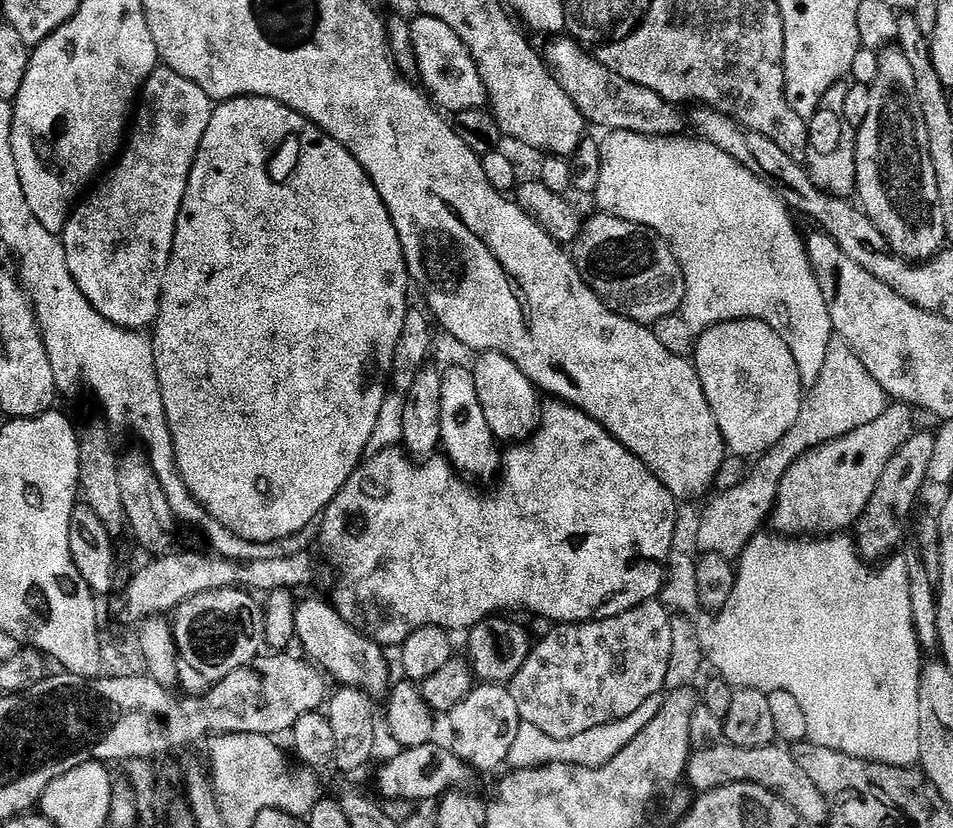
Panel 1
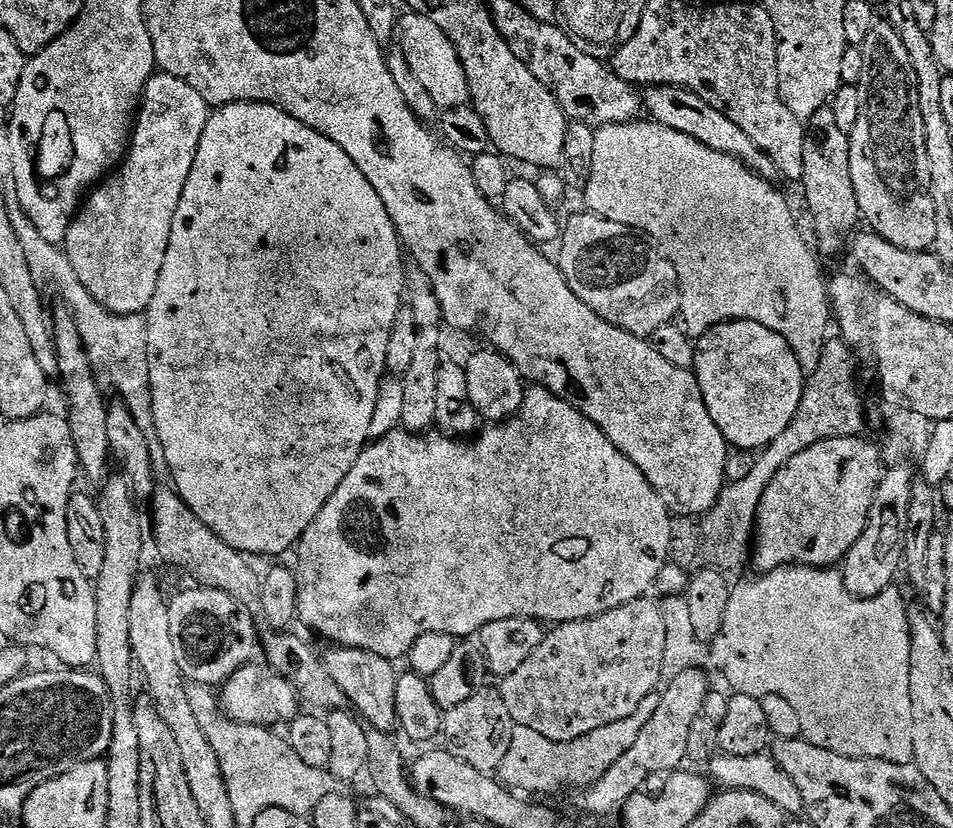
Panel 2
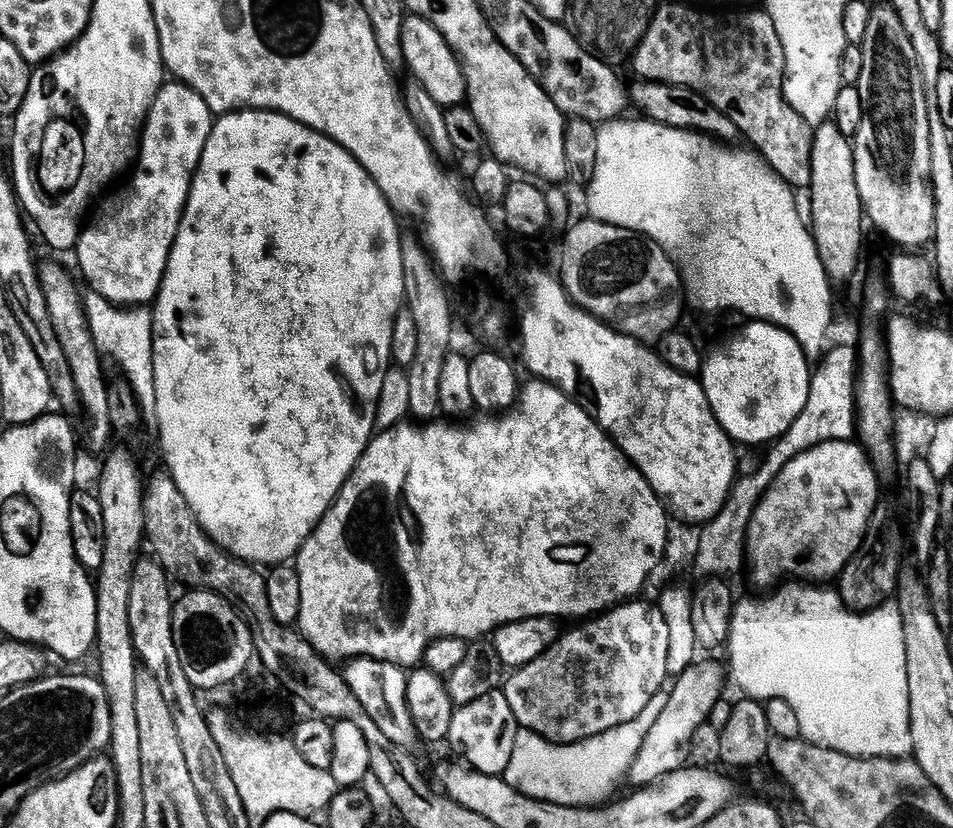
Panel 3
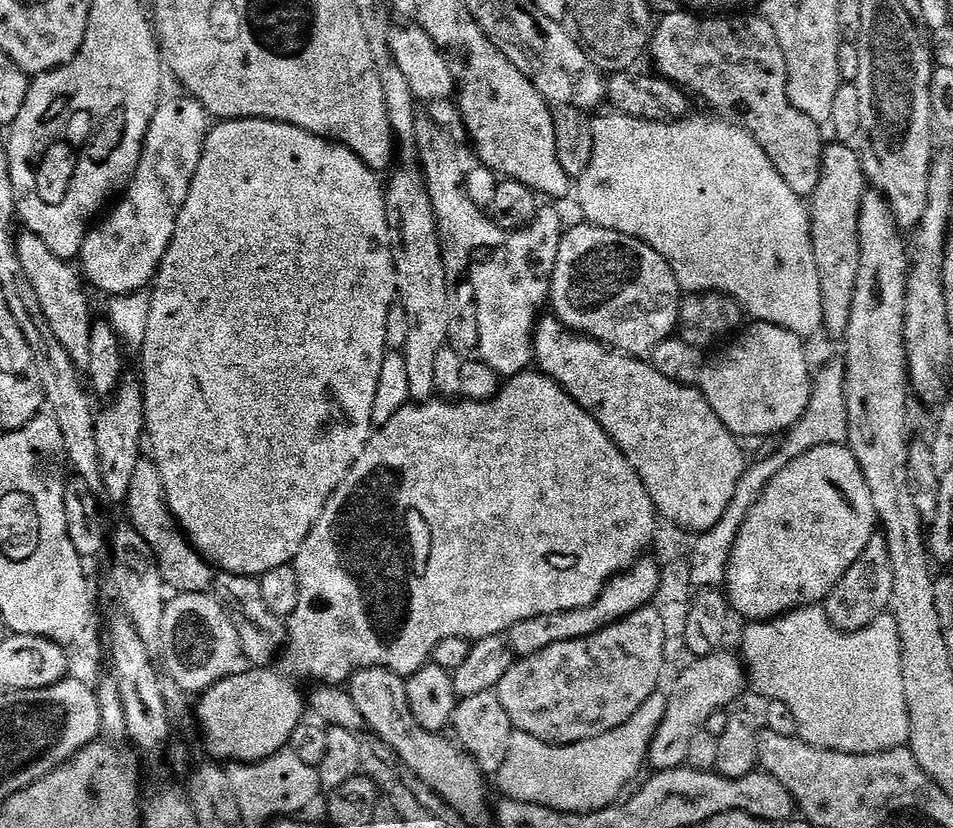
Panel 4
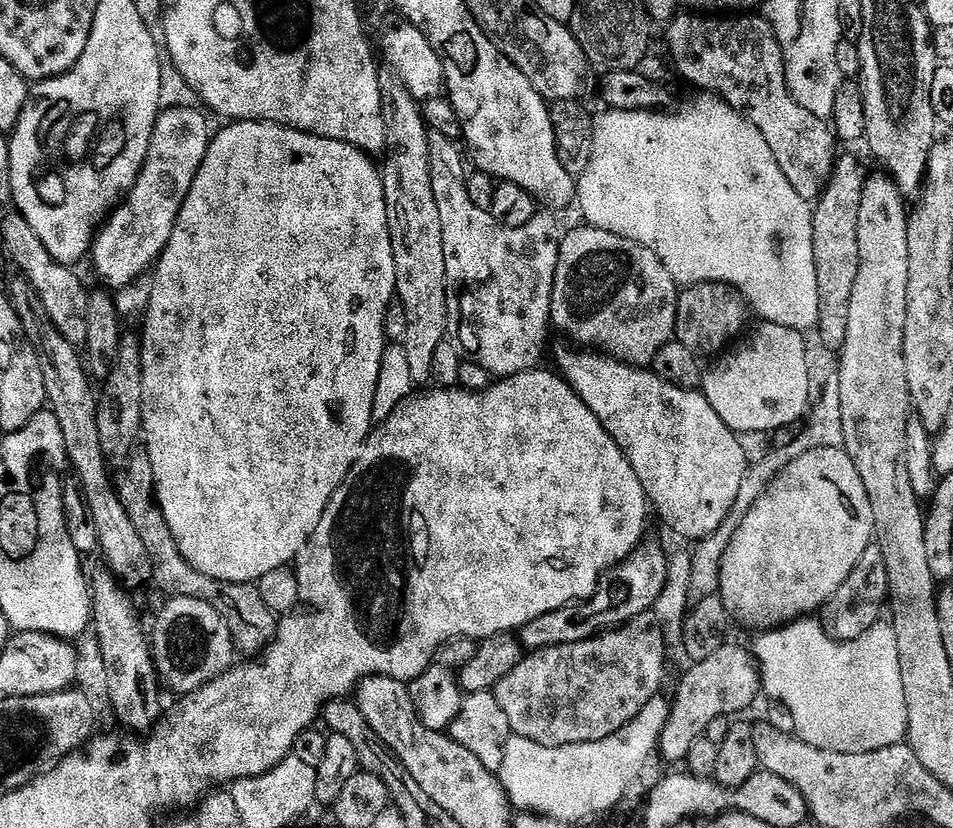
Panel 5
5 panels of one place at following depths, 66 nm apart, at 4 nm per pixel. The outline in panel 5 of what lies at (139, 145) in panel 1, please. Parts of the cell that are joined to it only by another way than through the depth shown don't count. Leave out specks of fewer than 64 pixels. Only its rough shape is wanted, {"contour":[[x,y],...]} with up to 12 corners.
{"contour":[[165,107],[140,176],[90,261],[112,290],[170,242],[208,153],[208,120]]}

